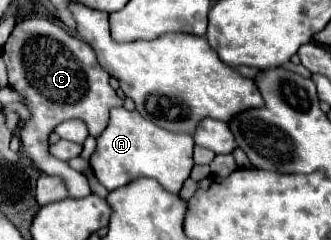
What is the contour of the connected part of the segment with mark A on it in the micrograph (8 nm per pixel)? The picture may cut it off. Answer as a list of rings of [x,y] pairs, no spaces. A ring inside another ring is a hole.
[[[112,108],[106,130],[96,138],[96,150],[90,156],[90,166],[98,182],[108,192],[128,184],[134,178],[146,176],[158,180],[166,192],[178,194],[194,166],[192,148],[192,136],[174,134],[164,128],[158,128],[150,120],[144,120],[136,110],[128,112],[126,108]]]

